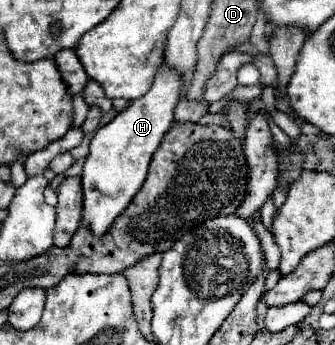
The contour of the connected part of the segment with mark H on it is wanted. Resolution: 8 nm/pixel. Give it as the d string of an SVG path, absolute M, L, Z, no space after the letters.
M162 62L156 70L150 90L140 98L132 100L126 110L118 112L112 122L98 128L92 142L90 154L82 172L84 186L84 214L82 224L90 226L94 236L100 236L116 220L120 212L126 210L134 194L140 190L148 174L148 164L152 154L160 146L164 134L174 122L174 108L184 90L184 78L178 70Z

